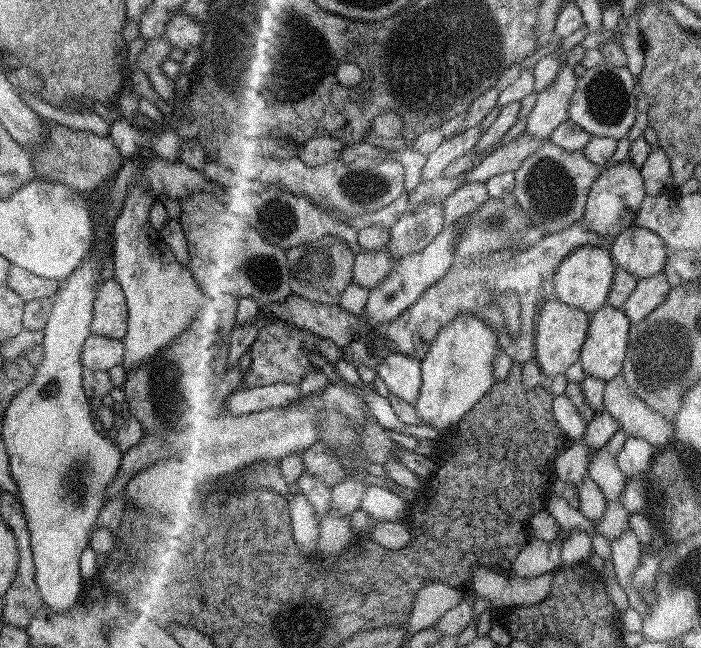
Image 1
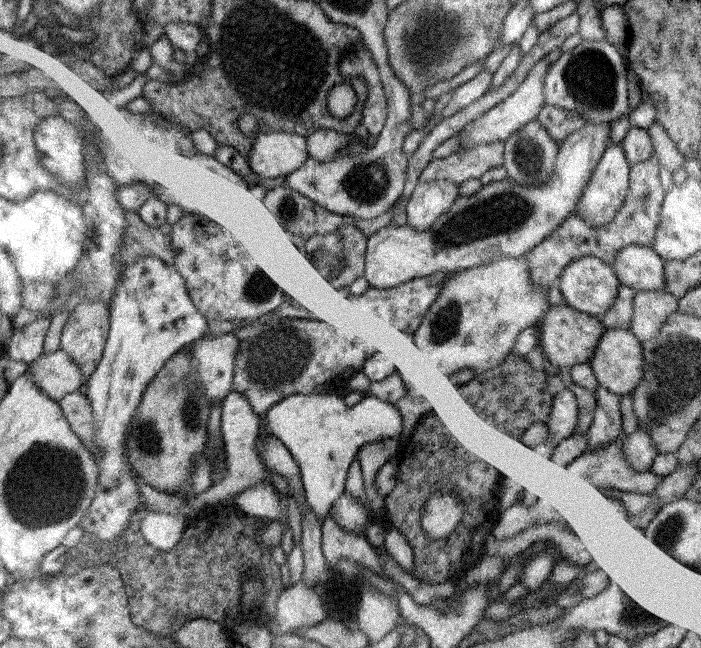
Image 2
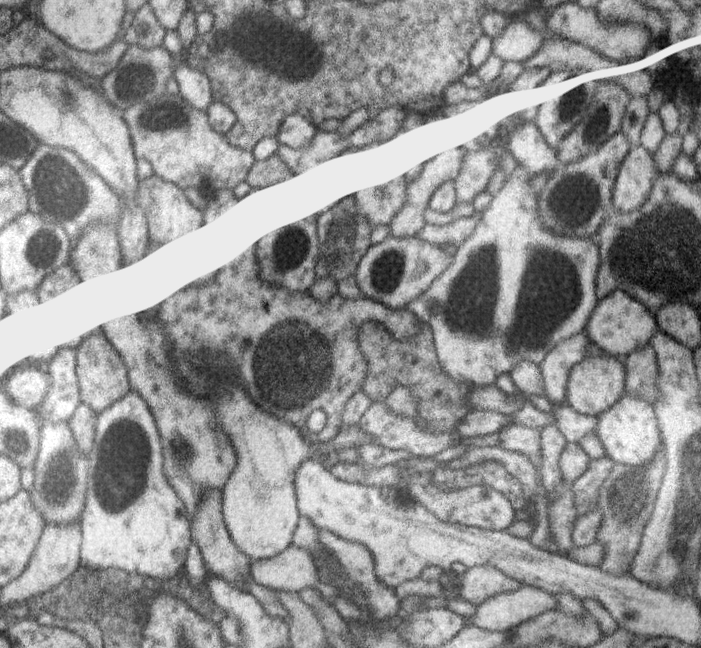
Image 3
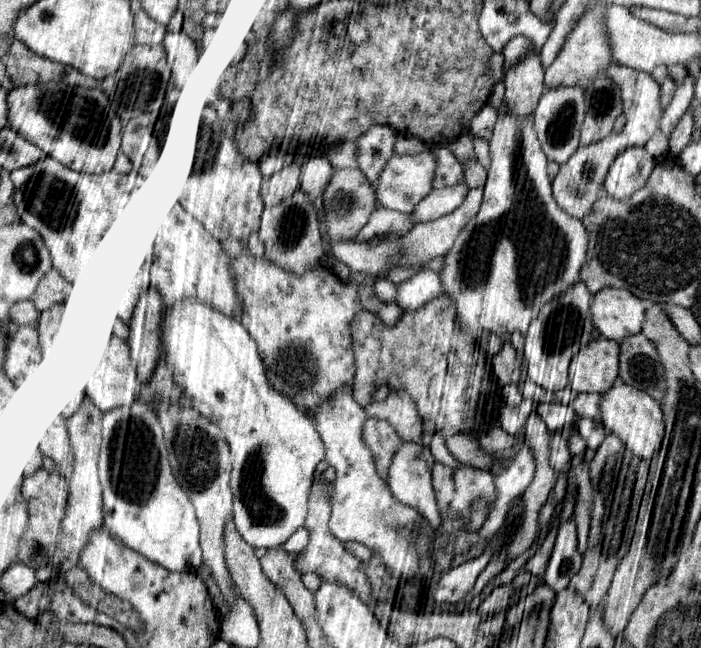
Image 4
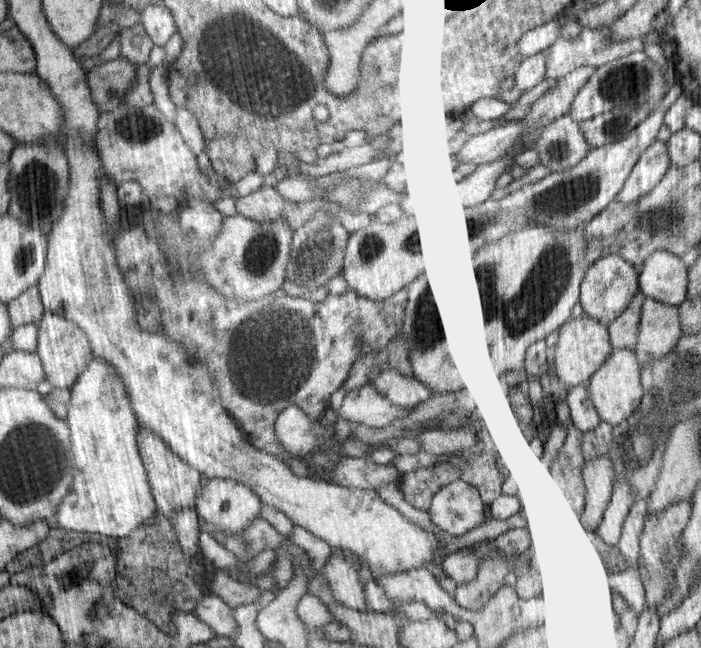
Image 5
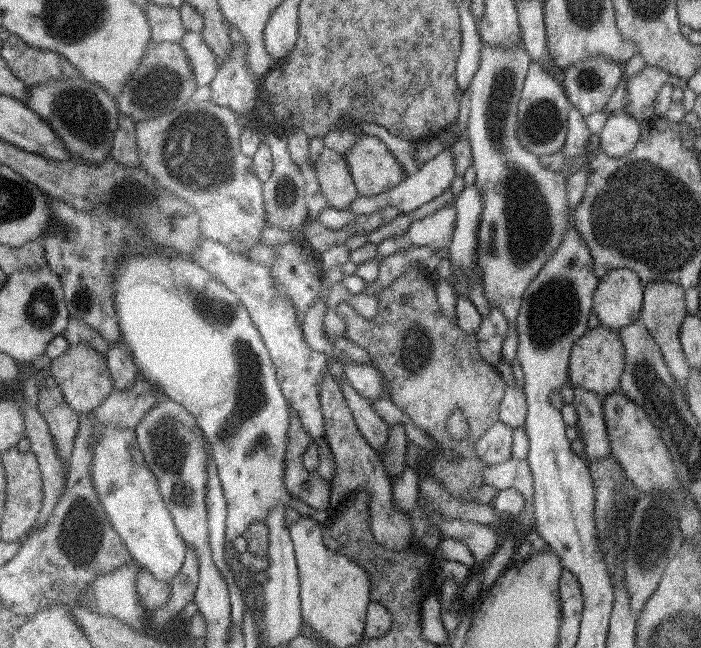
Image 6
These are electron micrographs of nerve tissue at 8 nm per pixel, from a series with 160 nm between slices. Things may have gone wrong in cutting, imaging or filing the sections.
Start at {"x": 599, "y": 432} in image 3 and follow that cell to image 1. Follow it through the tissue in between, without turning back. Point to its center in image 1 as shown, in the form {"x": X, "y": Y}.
{"x": 606, "y": 351}

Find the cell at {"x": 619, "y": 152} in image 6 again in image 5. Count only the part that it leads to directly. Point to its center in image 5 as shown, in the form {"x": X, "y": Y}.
{"x": 653, "y": 167}

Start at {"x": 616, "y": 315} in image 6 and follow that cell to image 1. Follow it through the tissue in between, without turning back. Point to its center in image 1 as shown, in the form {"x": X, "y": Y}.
{"x": 587, "y": 278}

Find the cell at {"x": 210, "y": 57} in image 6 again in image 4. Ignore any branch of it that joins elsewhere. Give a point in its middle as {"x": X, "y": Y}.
{"x": 182, "y": 53}

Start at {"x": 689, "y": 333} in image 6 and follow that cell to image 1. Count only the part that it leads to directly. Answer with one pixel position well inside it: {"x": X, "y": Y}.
{"x": 644, "y": 256}

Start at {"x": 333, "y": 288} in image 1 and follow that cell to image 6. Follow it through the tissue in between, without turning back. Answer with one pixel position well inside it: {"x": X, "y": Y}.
{"x": 333, "y": 171}

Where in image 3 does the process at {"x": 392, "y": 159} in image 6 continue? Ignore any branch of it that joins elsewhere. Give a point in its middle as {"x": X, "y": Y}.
{"x": 448, "y": 162}

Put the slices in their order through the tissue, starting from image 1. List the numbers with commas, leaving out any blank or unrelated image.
1, 2, 5, 3, 4, 6

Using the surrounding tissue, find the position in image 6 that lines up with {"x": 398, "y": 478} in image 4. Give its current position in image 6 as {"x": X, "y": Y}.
{"x": 383, "y": 461}

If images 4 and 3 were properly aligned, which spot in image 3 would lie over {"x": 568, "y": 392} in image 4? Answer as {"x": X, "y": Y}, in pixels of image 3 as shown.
{"x": 573, "y": 415}

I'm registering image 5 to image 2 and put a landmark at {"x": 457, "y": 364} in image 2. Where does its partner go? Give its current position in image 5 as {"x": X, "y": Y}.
{"x": 437, "y": 393}

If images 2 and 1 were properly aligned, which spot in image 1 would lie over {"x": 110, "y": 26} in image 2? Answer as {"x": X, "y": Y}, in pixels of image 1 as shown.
{"x": 87, "y": 28}

